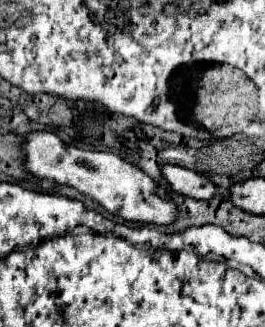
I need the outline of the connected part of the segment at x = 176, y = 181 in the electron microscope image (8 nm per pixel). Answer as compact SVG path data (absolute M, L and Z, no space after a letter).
M168 164L162 168L162 172L164 172L164 178L168 180L170 188L178 194L184 194L184 196L190 196L196 200L210 200L216 194L216 184L210 178L206 178L194 170Z

